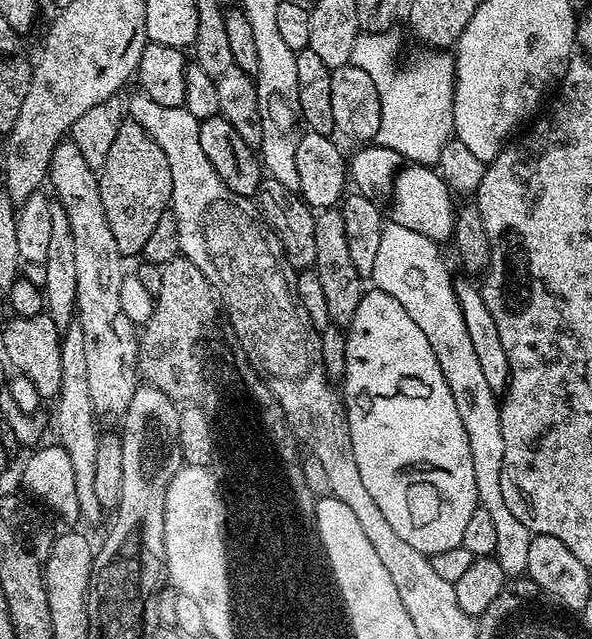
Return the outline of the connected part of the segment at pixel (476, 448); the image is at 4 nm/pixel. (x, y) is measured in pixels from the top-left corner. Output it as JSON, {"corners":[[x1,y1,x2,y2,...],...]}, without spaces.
{"corners":[[384,223,381,243,377,249,377,258,373,261,369,280,370,283,375,283,372,285,378,291,397,298,397,302,405,306,409,318,413,318,413,322,421,326,425,338,429,338,429,346,433,346,433,354,437,354,437,366,441,366,441,374,445,374,445,382,449,382,449,390,453,390,453,402,457,402,457,414,461,414,461,426,465,426,465,434,469,438,469,450,473,454,473,478,477,478,479,507,489,510,497,529,497,550,494,558,501,566,501,570,505,570,507,577,522,576,527,571,529,542,533,533,525,526,521,526,517,518,513,518,513,513,509,511,509,506,505,506,505,498,501,495,501,462,505,458,505,438,501,438,500,401,497,399,497,393,489,388,488,380,480,367,480,360,473,350,472,339,469,338,462,308,455,293,453,273,447,269,439,248,440,245,436,241,425,238,425,234,417,230,405,230,405,226,400,224]]}

